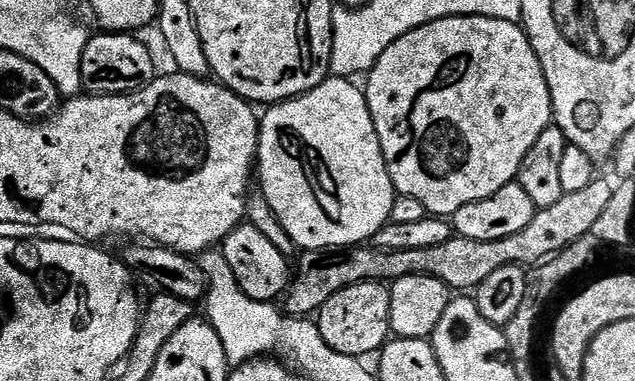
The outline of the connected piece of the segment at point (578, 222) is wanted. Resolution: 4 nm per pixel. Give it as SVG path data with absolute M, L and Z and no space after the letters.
M604 175L597 176L595 181L579 191L570 191L558 203L545 209L537 209L530 224L518 231L518 235L510 235L506 239L466 239L453 235L439 247L422 247L422 251L382 251L372 248L371 244L349 245L343 249L313 249L299 254L300 266L295 266L294 276L288 286L288 292L282 305L287 316L292 319L304 319L309 315L319 314L320 309L330 299L330 295L338 295L342 287L350 287L363 281L383 281L391 283L410 275L426 275L434 279L442 279L453 291L474 291L493 271L507 265L523 265L535 267L560 253L570 243L578 243L578 239L589 236L597 222L609 206L613 193L613 182L608 182Z

